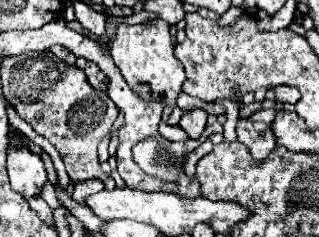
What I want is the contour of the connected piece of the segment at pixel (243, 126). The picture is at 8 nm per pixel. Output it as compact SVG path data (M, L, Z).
M239 119L237 123L237 137L243 145L247 145L249 153L255 161L265 161L267 155L275 149L275 135L269 125L263 121L251 121L251 119Z

